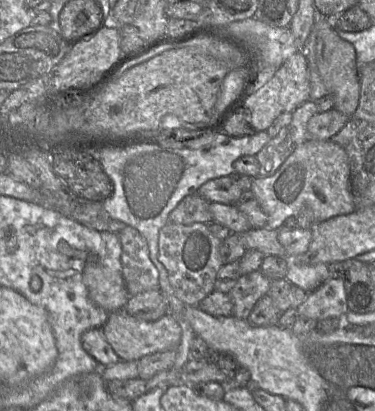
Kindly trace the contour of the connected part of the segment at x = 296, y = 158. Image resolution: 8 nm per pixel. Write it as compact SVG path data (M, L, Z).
M307 138L275 174L254 178L250 190L268 217L265 227L272 230L279 230L287 218L297 217L305 206L312 210L313 224L356 210L350 189L347 153L332 140L317 141Z

